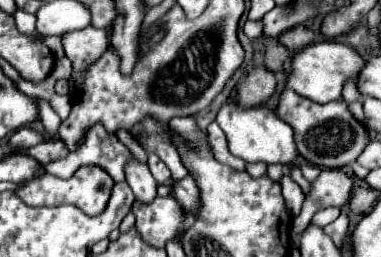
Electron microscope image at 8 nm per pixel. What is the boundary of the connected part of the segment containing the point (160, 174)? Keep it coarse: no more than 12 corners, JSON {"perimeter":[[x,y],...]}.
{"perimeter":[[148,155],[148,167],[160,185],[172,185],[170,169],[158,155]]}

